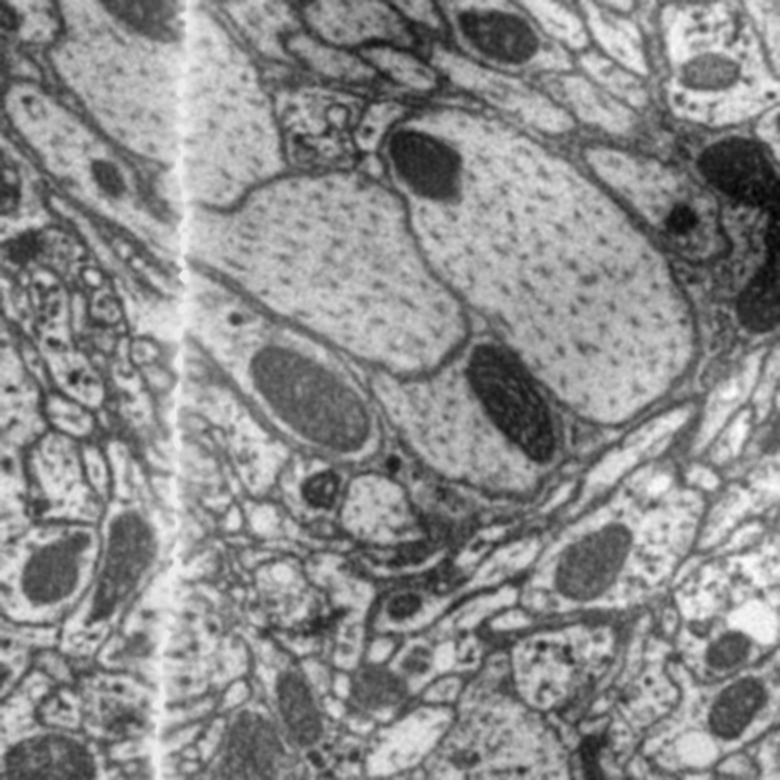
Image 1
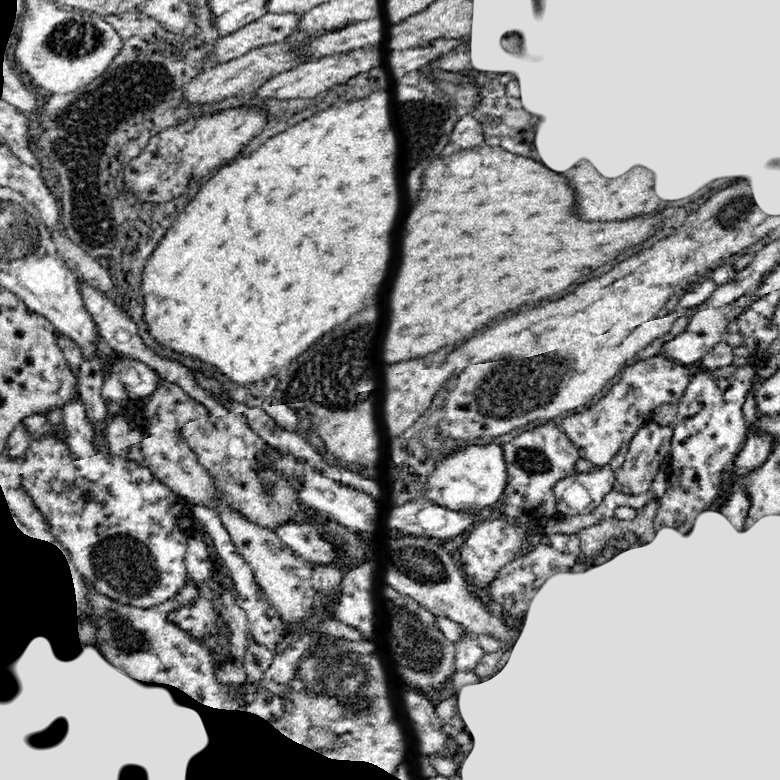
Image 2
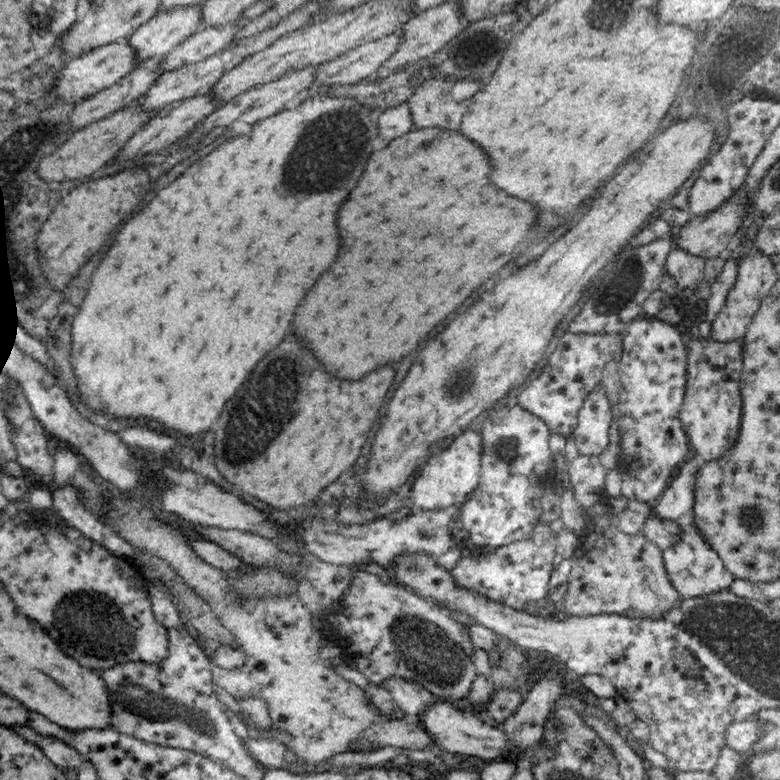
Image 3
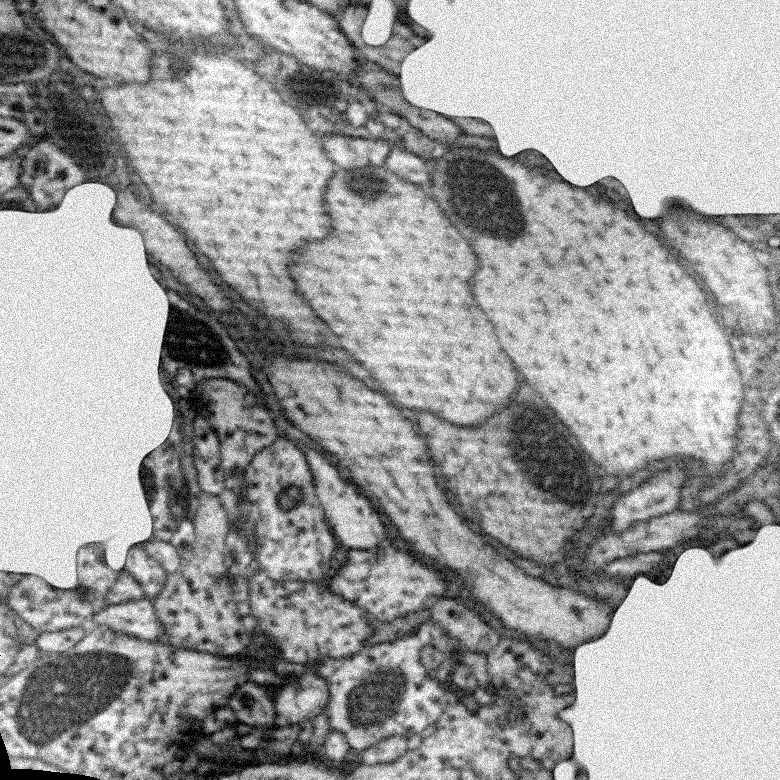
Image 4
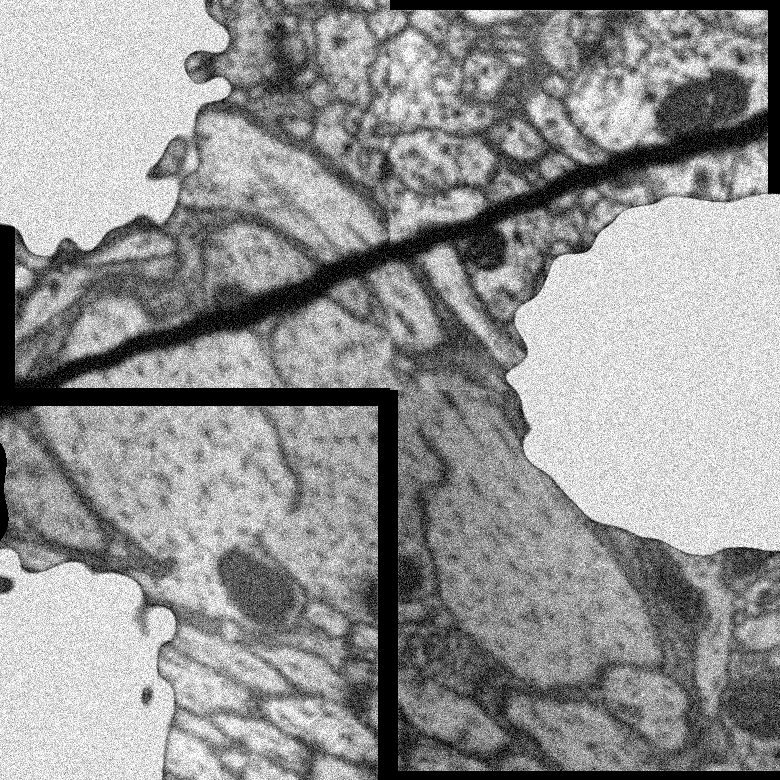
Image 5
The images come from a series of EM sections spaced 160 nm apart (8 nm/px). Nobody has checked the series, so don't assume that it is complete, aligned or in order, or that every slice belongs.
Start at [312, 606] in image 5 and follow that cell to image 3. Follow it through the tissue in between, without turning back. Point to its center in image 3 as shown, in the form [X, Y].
[396, 123]

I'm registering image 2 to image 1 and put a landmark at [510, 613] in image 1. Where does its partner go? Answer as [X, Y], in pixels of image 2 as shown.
[355, 554]

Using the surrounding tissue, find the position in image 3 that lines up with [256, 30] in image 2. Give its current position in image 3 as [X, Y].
[149, 62]

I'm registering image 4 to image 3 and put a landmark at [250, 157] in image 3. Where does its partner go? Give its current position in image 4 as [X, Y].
[539, 182]

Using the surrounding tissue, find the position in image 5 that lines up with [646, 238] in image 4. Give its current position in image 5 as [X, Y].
[141, 548]

